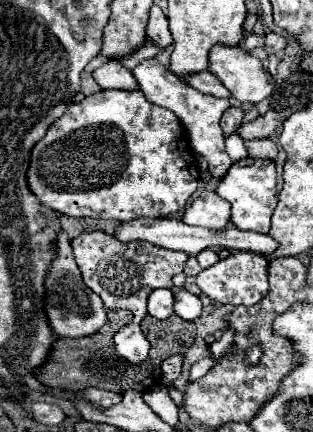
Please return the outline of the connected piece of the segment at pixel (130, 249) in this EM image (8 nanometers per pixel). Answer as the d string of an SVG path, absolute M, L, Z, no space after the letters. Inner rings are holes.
M92 230L82 232L72 240L72 252L82 272L84 284L96 292L106 308L124 308L134 314L132 322L140 324L148 314L146 298L156 288L172 288L174 274L182 272L184 262L190 258L186 252L174 252L150 242L120 242L112 234Z

